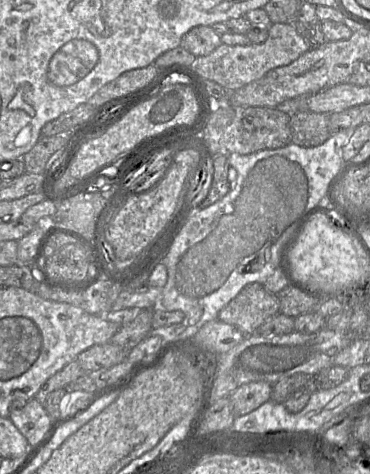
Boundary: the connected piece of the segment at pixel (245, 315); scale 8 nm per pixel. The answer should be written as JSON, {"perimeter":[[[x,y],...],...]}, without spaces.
{"perimeter":[[[253,282],[245,285],[226,305],[218,319],[231,324],[244,335],[254,334],[267,319],[279,313],[277,294],[267,291],[263,284]]]}

